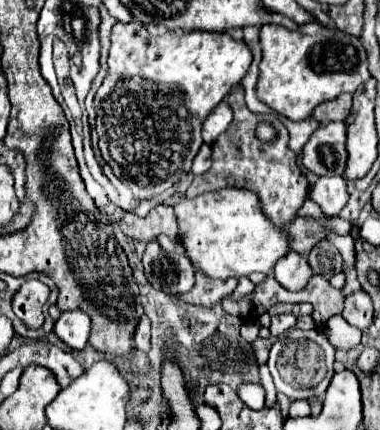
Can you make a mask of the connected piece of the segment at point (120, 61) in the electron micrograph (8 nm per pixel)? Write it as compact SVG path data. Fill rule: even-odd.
M137 21L117 23L113 27L107 61L109 73L95 93L95 131L99 135L103 159L109 163L115 177L133 191L135 199L151 199L191 173L191 163L203 145L201 125L205 117L241 83L249 71L251 59L249 47L227 33L165 31L161 35L151 35L145 25ZM131 77L141 77L157 89L153 95L147 91L149 87L145 87L143 95L131 91L125 87L125 81ZM141 151L153 153L143 153L141 163L137 155ZM125 153L133 153L135 159L123 157ZM159 171L161 185L157 183Z

